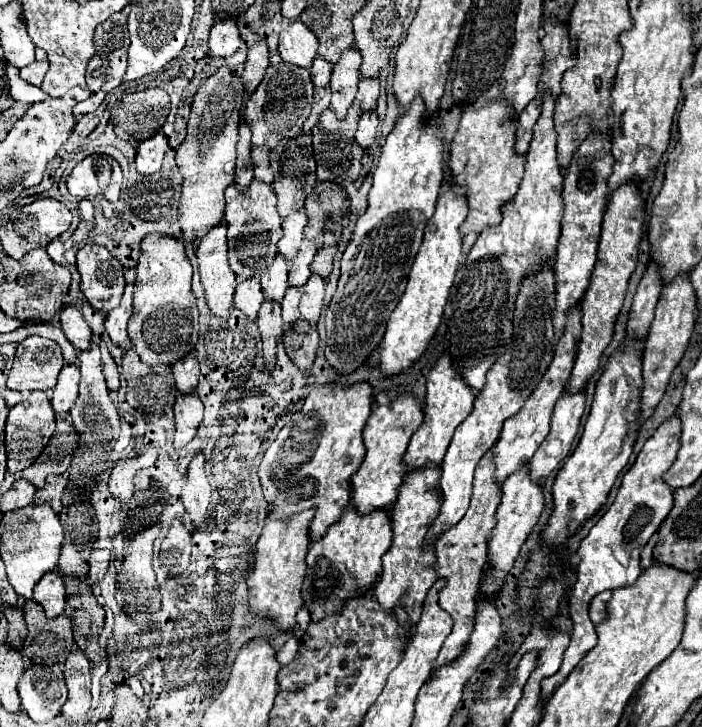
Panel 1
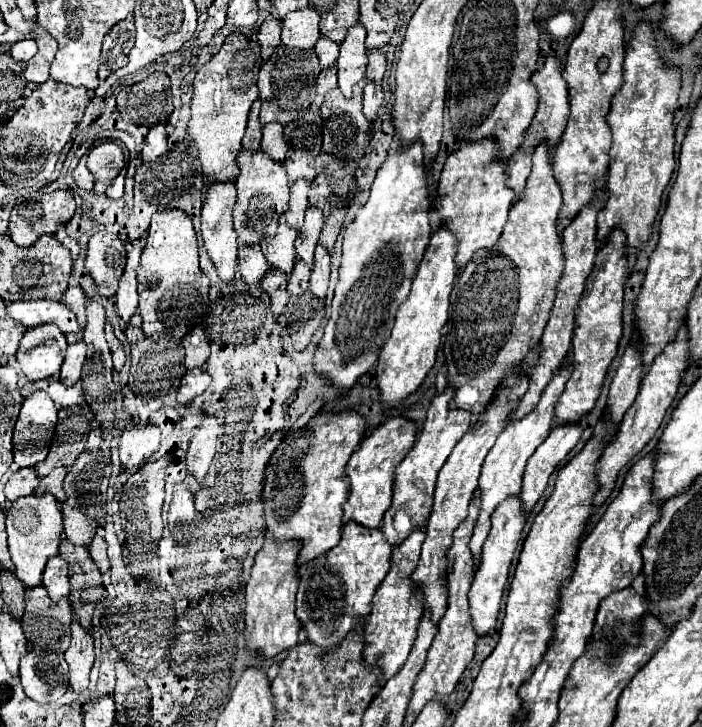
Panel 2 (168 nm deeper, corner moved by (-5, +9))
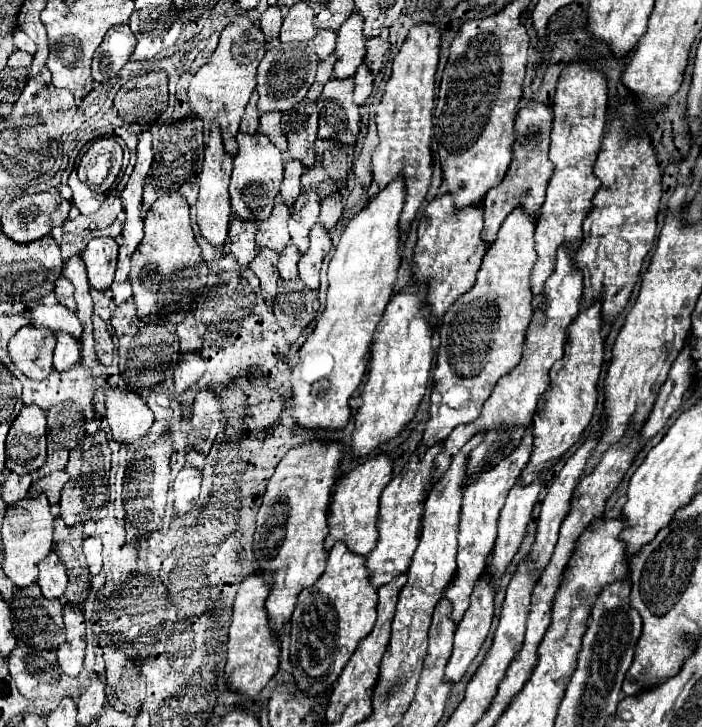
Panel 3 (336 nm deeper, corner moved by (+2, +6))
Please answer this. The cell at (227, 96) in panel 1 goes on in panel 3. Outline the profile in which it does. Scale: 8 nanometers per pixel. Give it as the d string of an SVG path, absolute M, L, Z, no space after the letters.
M247 15L235 17L221 31L219 45L209 61L195 73L189 85L189 103L191 111L201 119L205 127L213 121L221 123L223 145L229 155L235 155L237 141L235 135L239 131L241 117L245 113L245 105L257 85L257 65L265 55L265 35L257 23L253 23Z

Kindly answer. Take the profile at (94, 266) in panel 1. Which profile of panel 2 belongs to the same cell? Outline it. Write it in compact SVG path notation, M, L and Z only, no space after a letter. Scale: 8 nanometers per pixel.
M98 232L88 240L86 270L92 276L100 296L110 298L116 294L124 266L126 266L126 248L118 240L118 236Z

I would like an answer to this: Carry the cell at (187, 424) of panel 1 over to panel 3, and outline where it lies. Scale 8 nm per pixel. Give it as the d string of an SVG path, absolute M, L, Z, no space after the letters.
M183 351L179 355L177 367L173 371L173 375L175 375L175 391L183 393L191 385L195 385L201 379L203 373L205 373L205 363L203 363L201 355L195 353L195 351Z

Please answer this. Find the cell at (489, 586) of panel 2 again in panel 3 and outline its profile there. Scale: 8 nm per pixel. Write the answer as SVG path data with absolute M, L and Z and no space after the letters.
M485 573L471 595L471 605L465 611L459 627L455 629L453 653L445 667L445 679L449 683L457 683L467 673L467 667L477 657L493 619L493 595L495 589L491 587L491 577Z

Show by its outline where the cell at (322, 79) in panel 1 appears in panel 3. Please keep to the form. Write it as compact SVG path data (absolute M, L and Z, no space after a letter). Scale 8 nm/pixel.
M319 29L317 31L317 35L313 37L313 47L315 47L315 53L319 55L319 59L325 59L327 55L333 53L335 39L337 39L337 33L331 29Z

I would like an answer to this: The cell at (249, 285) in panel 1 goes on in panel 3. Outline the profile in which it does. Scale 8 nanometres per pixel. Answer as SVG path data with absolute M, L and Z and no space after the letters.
M237 215L231 217L231 223L229 223L229 235L227 235L227 243L229 243L229 249L233 253L233 257L239 261L241 267L249 265L251 259L255 257L257 253L257 247L255 247L255 231L257 231L257 225L255 221L245 221Z

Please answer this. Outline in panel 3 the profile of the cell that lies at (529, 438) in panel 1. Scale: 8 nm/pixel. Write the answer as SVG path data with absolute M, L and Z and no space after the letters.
M531 427L525 431L521 445L515 449L515 453L511 457L503 459L497 467L493 467L491 471L485 471L483 475L479 475L479 479L475 483L465 487L461 523L459 523L459 535L457 535L457 541L459 541L457 575L451 583L451 587L445 591L445 597L451 601L451 607L453 607L451 621L455 625L463 619L463 615L469 607L469 597L473 593L475 581L485 573L485 565L487 565L485 561L493 551L493 543L495 543L495 537L497 537L497 519L499 519L499 513L501 513L503 503L507 499L507 493L515 485L515 481L519 479L523 467L527 465L527 461L531 457L531 449L533 449L533 433L531 431L533 431Z

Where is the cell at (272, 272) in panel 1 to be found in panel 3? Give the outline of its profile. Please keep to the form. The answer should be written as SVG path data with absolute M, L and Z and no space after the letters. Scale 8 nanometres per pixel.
M277 195L275 203L273 203L271 217L265 219L265 221L259 221L259 229L257 229L257 237L255 237L259 249L283 251L283 247L289 243L287 217L289 217L289 207Z

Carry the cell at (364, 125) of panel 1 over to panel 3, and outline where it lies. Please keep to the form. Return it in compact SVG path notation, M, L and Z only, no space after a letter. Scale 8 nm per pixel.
M365 63L357 67L353 81L355 81L355 103L365 105L365 101L371 97L371 91L373 91L373 73Z

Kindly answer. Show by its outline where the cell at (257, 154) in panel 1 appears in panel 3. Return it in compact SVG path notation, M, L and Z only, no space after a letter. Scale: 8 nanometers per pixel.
M279 111L263 113L259 131L263 135L267 135L271 139L271 143L275 143L275 147L279 147L281 151L287 151L287 137L285 137L285 133L281 129L281 113Z

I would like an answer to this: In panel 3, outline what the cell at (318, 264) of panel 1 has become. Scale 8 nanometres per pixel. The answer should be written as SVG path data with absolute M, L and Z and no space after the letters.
M333 191L329 197L325 197L321 201L321 213L319 213L319 219L325 223L325 227L331 231L337 221L341 219L343 215L343 203L341 203L341 195L337 191Z

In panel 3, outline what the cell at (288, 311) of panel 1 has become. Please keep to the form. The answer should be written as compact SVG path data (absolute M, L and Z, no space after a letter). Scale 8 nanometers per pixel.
M289 243L281 253L279 253L279 263L277 269L281 273L281 279L297 279L297 261L299 261L299 249Z

